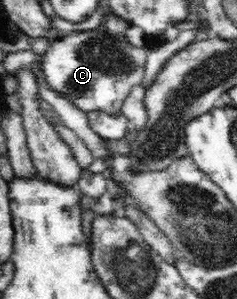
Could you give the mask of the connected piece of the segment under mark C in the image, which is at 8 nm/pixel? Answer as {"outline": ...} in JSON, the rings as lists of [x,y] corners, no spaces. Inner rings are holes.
{"outline":[[[85,30],[79,34],[61,36],[51,42],[49,50],[41,56],[40,68],[46,82],[54,92],[66,98],[83,112],[102,111],[107,114],[122,114],[121,106],[128,98],[133,86],[142,84],[149,48],[133,46],[125,40],[111,40],[107,31]],[[127,54],[131,54],[131,72],[121,72]]]}

